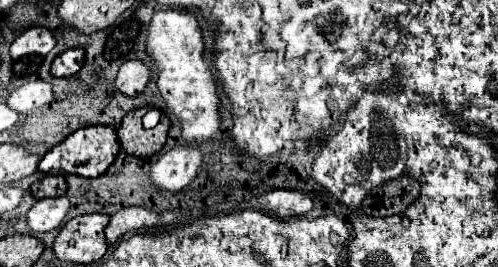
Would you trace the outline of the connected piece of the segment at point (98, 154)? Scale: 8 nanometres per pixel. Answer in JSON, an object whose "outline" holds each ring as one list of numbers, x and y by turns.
{"outline":[[91,126,87,130,69,134,63,142,53,146,39,160,39,170,41,172,67,172,67,174,75,174,75,176,83,176,83,178,97,178,109,168,109,164,113,162,117,152,119,152,119,142,117,142,115,130,107,128,107,126]]}

